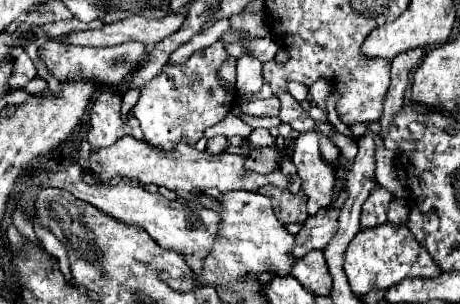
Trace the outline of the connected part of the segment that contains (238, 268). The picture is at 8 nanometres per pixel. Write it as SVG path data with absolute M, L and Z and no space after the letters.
M245 189L227 193L205 191L205 195L219 201L221 221L217 227L217 241L213 243L213 249L203 263L203 271L195 275L195 283L217 286L235 283L247 273L259 275L263 271L275 271L279 275L285 275L291 271L295 259L287 253L293 251L295 237L289 235L285 225L277 221L269 197Z

